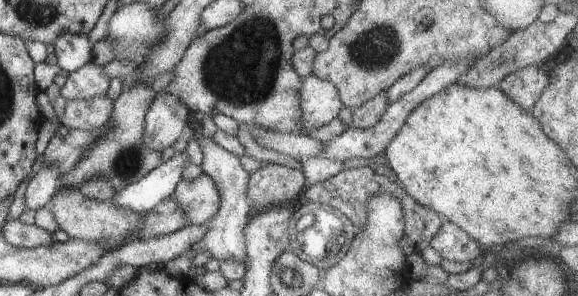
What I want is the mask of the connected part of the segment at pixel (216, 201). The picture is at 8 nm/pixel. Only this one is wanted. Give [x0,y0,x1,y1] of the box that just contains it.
[173,173,221,225]

